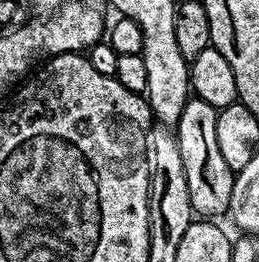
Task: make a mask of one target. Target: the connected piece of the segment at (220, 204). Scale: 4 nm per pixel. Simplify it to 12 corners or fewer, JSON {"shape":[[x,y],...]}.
{"shape":[[190,99],[177,125],[192,213],[231,207],[235,173],[217,147],[217,109]]}

